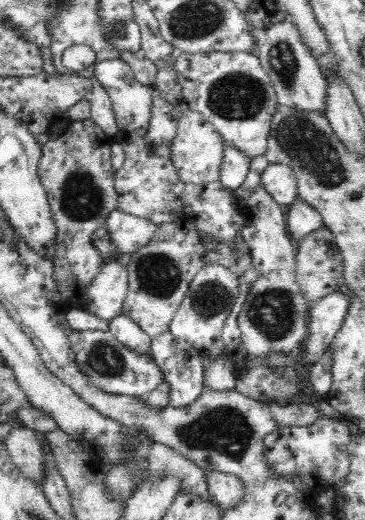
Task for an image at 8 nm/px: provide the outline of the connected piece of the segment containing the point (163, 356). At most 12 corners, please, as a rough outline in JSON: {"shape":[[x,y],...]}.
{"shape":[[170,330],[152,338],[151,356],[170,384],[169,405],[205,390],[205,361]]}

